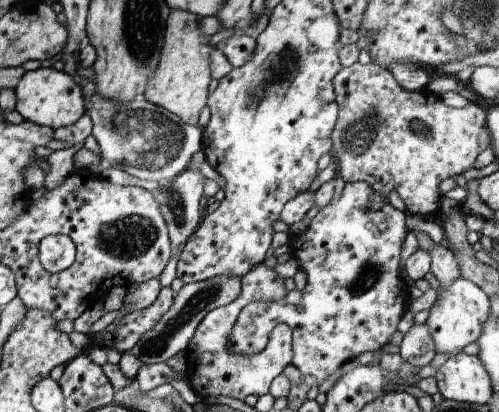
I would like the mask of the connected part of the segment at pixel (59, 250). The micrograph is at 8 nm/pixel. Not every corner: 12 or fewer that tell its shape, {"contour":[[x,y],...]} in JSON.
{"contour":[[66,235],[45,237],[38,248],[41,267],[59,273],[76,259]]}

